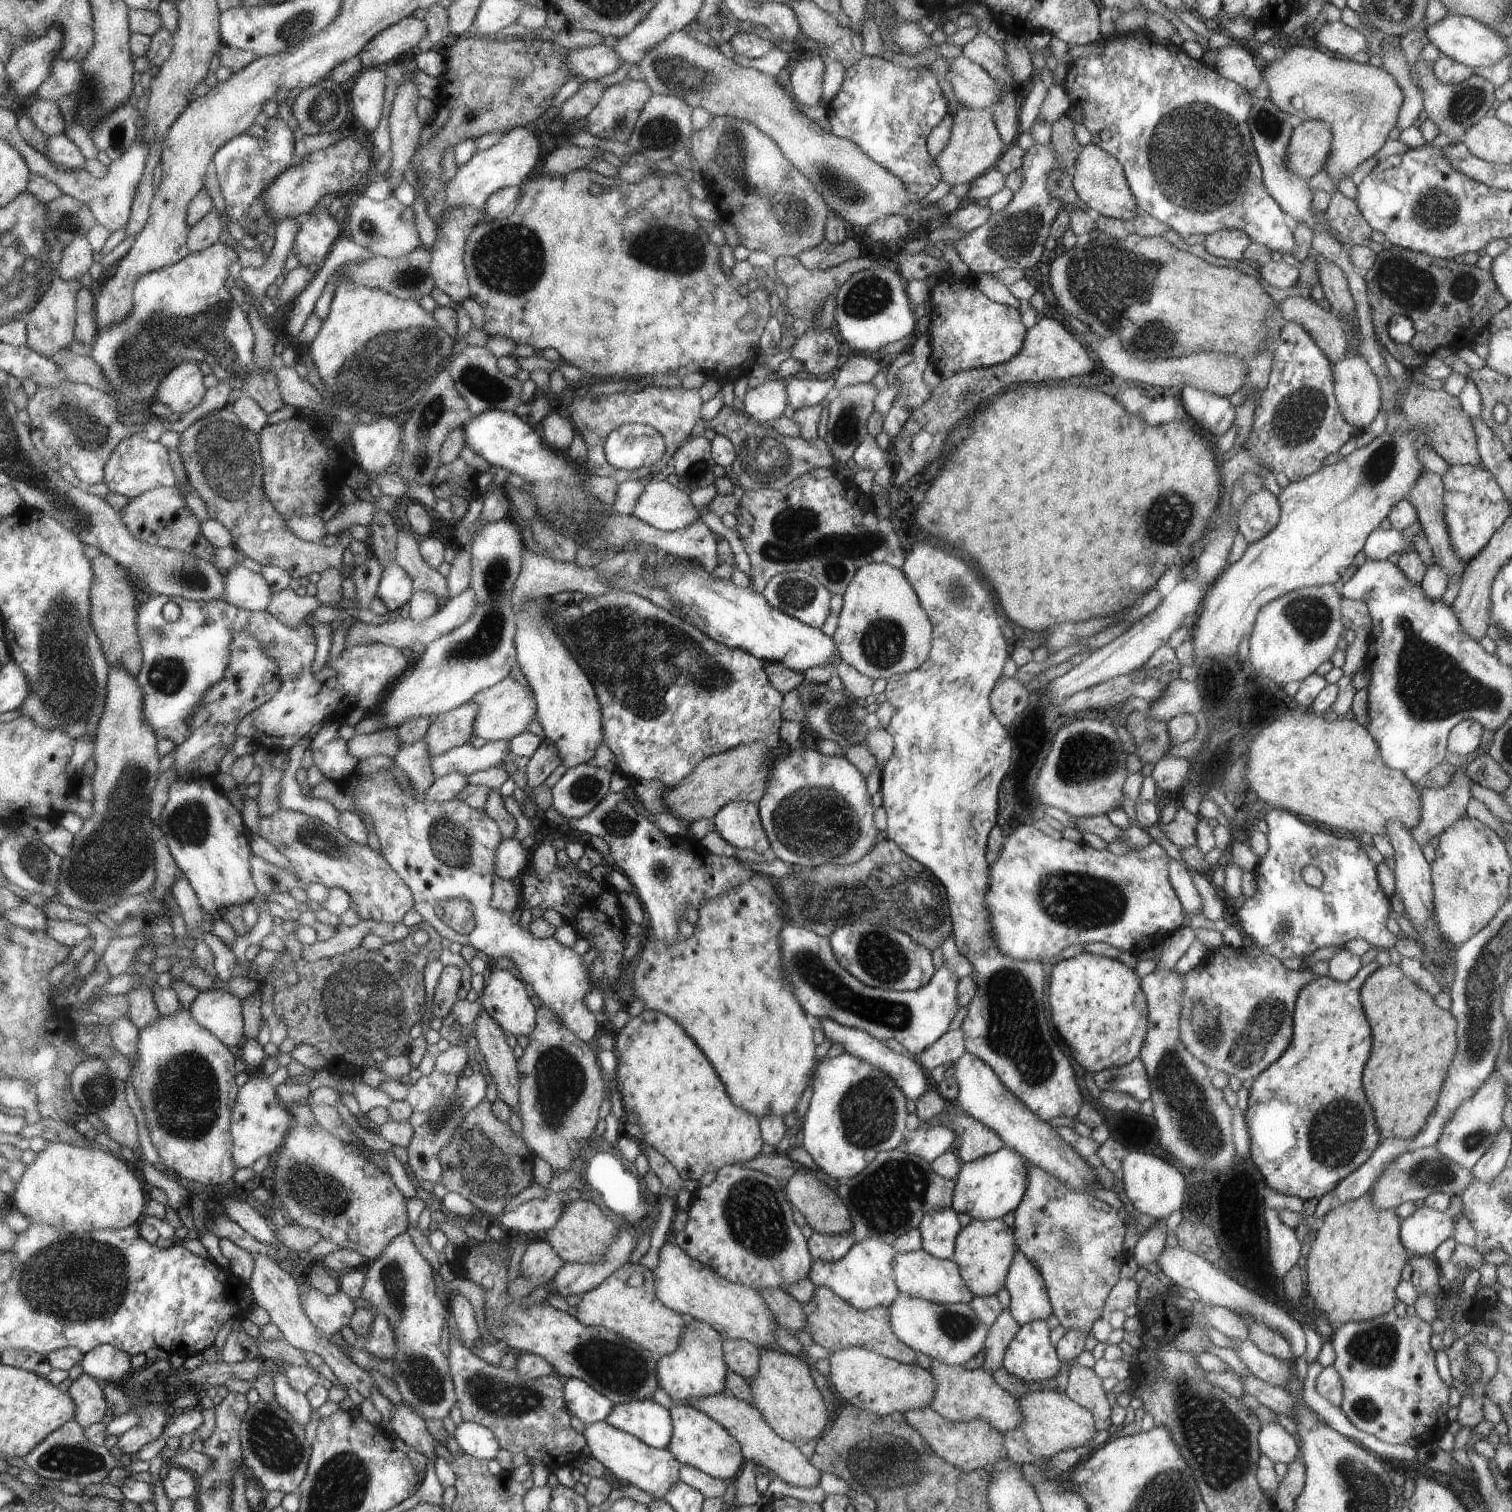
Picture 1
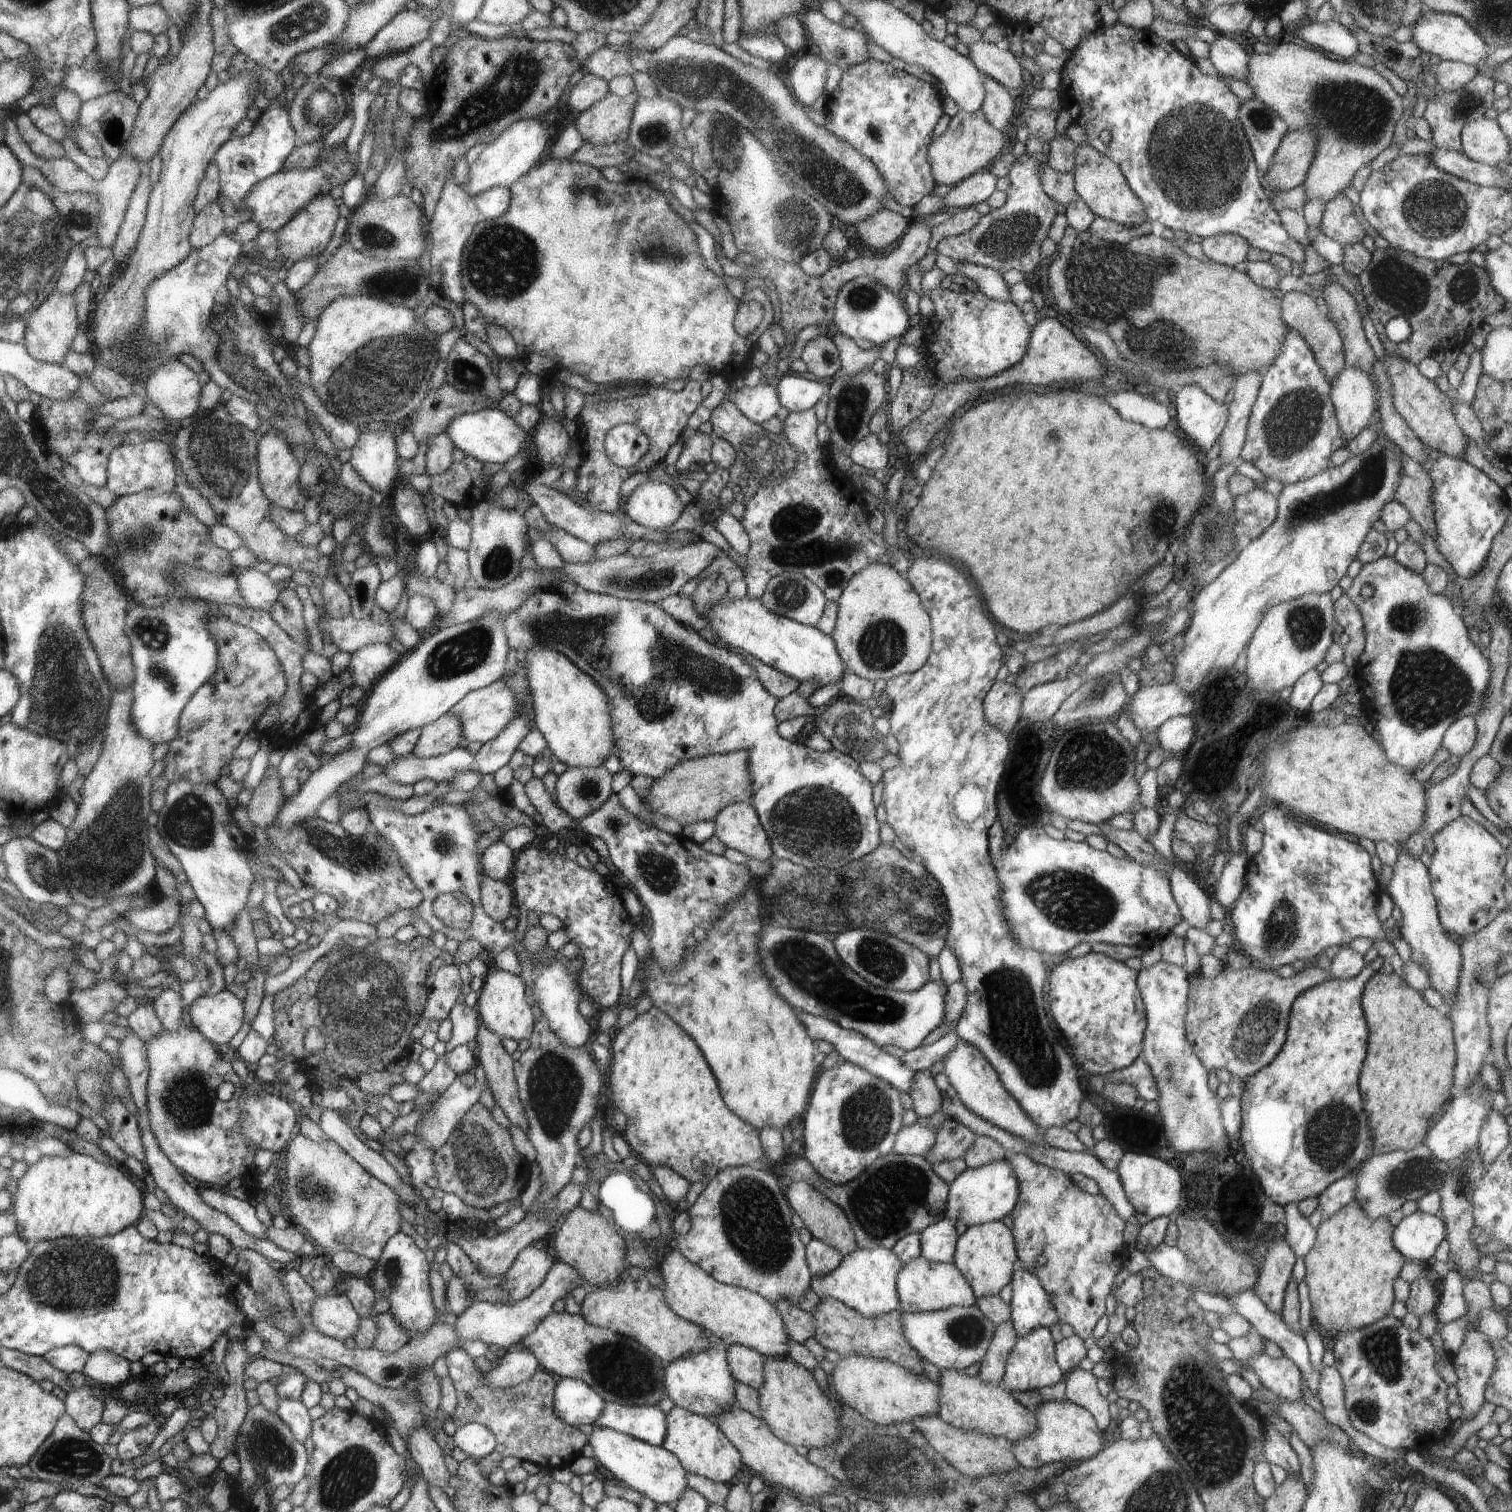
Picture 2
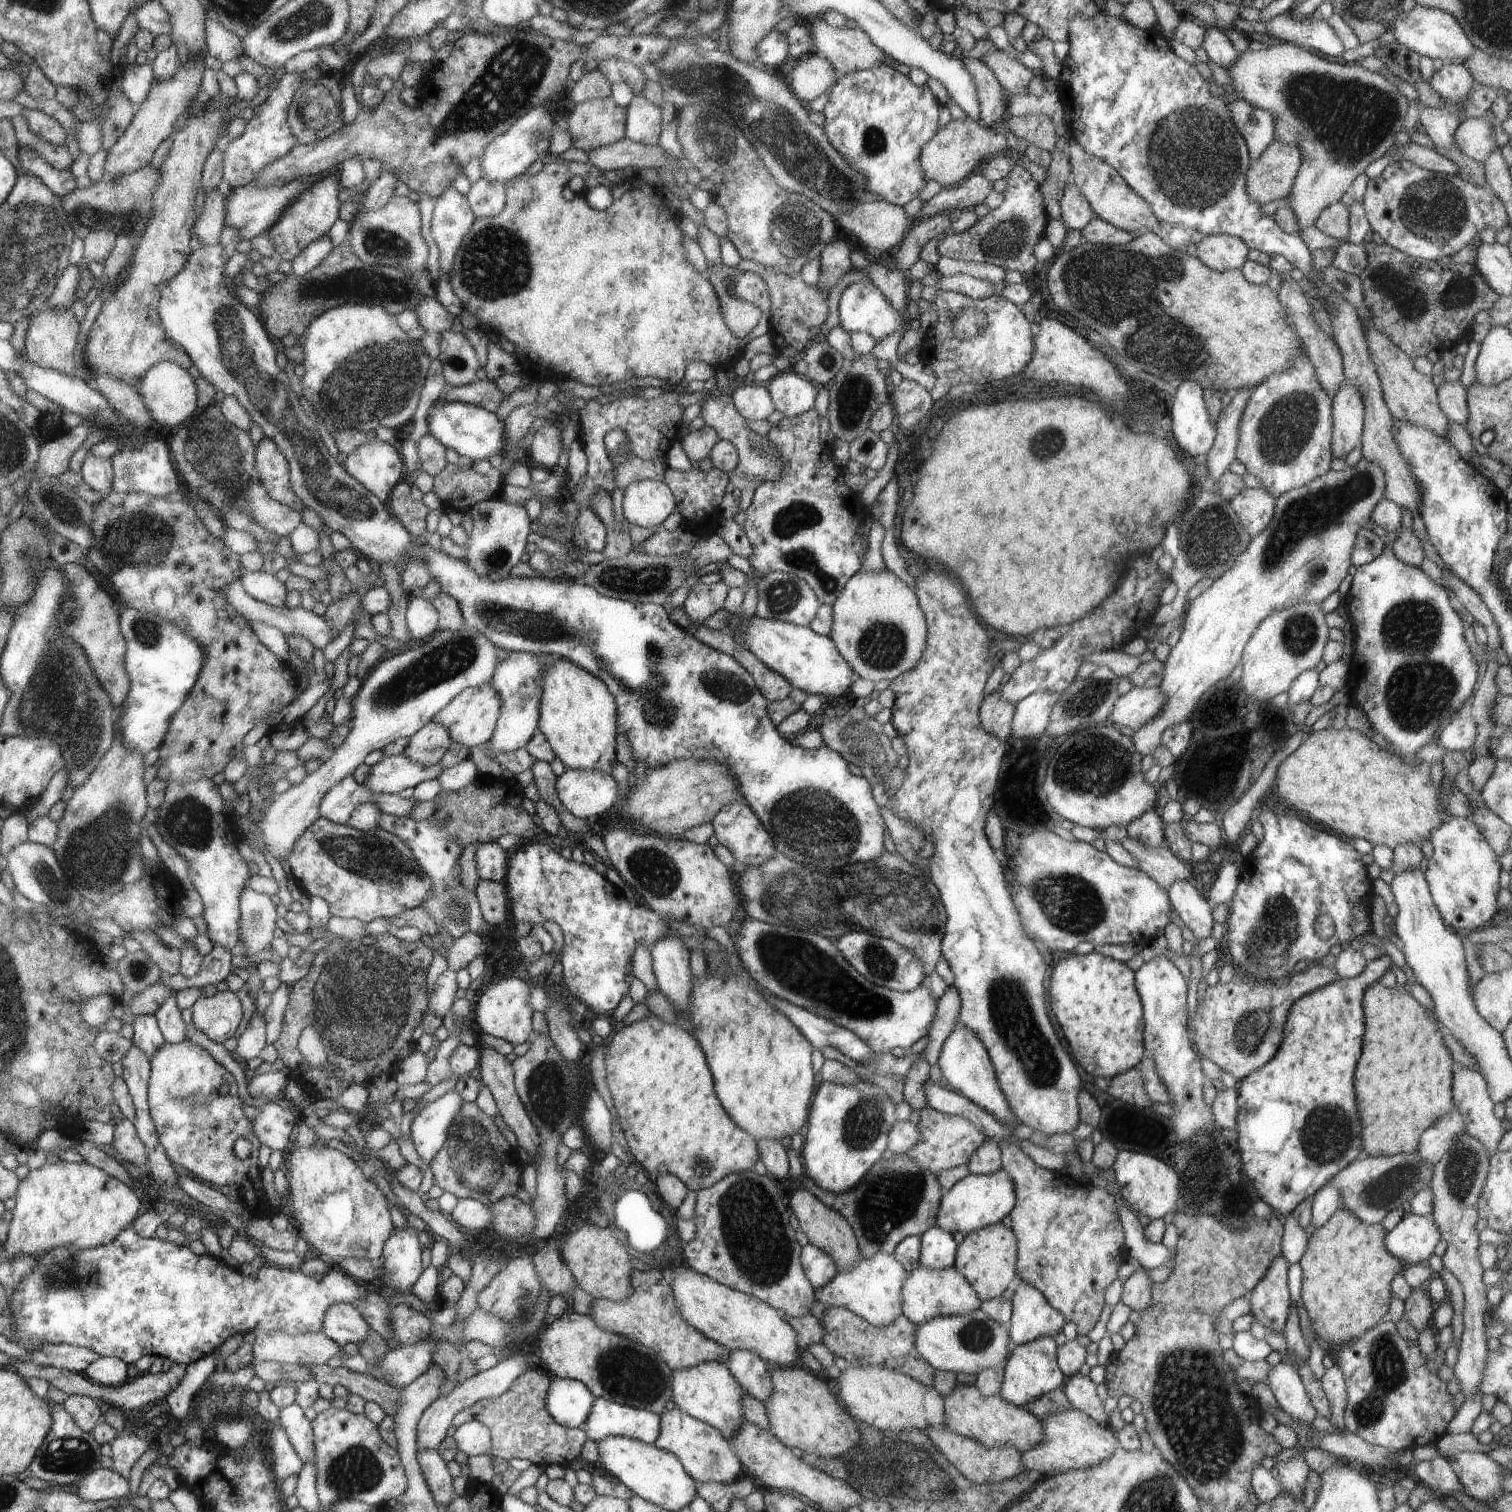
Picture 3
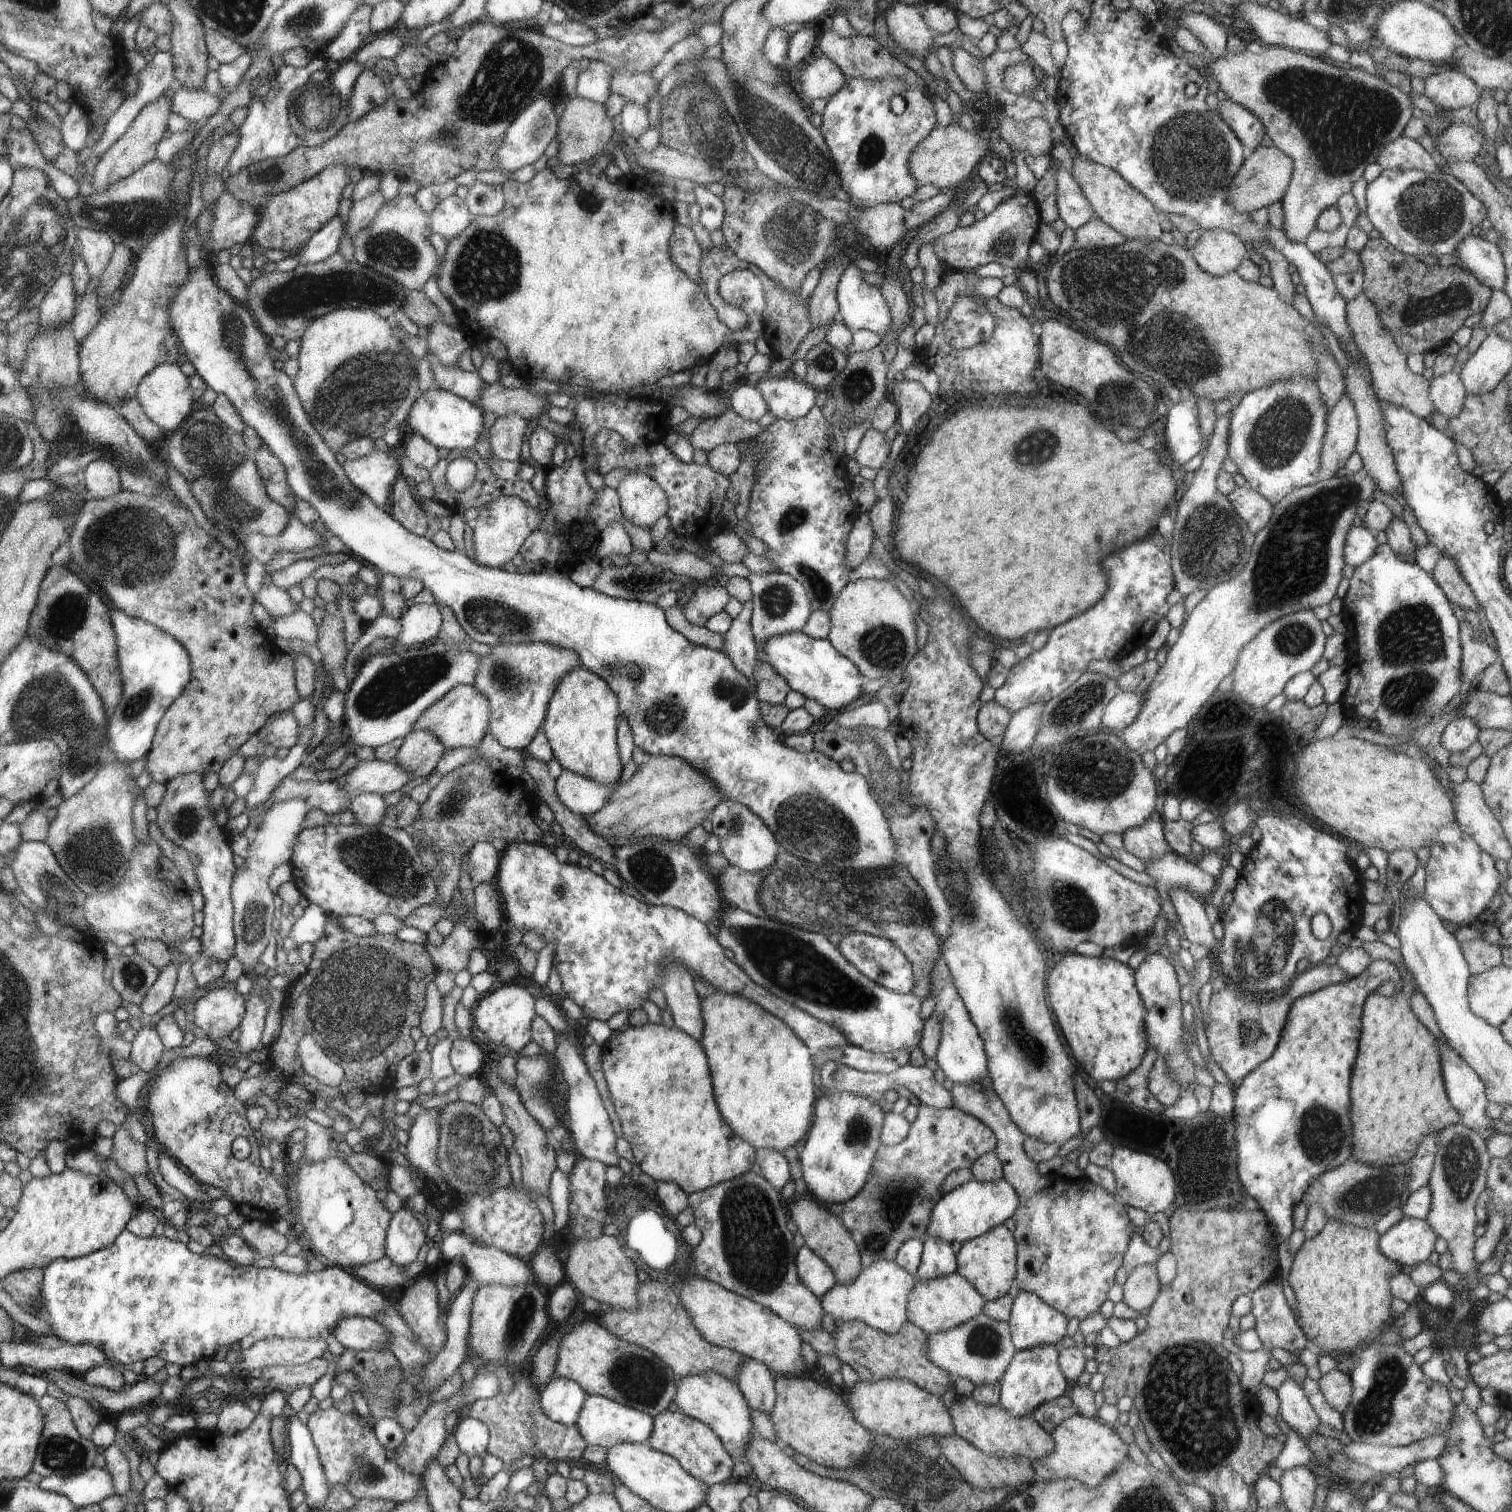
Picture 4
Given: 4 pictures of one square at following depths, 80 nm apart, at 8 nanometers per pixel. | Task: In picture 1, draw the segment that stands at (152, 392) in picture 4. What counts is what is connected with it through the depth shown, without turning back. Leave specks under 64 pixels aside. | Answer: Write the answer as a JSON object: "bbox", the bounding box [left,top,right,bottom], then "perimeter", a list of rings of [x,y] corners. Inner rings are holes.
{"bbox":[156,361,207,416],"perimeter":[[[194,361],[184,362],[172,370],[158,386],[160,390],[156,400],[168,406],[173,413],[181,416],[187,414],[202,402],[207,392],[204,377]]]}

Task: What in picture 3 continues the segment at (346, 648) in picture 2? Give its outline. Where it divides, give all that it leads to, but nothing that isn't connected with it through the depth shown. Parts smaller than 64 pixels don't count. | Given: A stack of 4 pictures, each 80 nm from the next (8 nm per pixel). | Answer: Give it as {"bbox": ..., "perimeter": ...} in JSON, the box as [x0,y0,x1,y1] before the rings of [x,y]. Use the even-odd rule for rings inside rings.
{"bbox":[224,580,338,649],"perimeter":[[[240,580],[227,585],[224,592],[227,601],[234,606],[240,614],[244,615],[250,621],[264,623],[277,628],[279,631],[282,631],[282,634],[286,637],[292,634],[298,635],[299,637],[308,639],[315,648],[324,649],[328,644],[330,644],[330,641],[338,636],[335,627],[332,627],[324,616],[318,616],[312,611],[307,611],[301,606],[293,609],[290,607],[278,608],[260,602],[259,600],[252,598],[252,596],[244,590]]]}

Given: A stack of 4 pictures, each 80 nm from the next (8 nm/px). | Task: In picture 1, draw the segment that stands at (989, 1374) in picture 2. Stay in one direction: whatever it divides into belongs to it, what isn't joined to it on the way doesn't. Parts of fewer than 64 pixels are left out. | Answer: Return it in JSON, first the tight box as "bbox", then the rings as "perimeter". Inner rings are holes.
{"bbox":[982,1308,1020,1373],"perimeter":[[[1004,1308],[1002,1314],[996,1318],[996,1322],[989,1327],[988,1336],[986,1336],[986,1343],[984,1344],[986,1360],[984,1360],[984,1366],[982,1366],[984,1370],[992,1373],[1003,1366],[1006,1348],[1018,1333],[1018,1330],[1020,1330],[1020,1324],[1012,1318],[1012,1312],[1008,1308]]]}

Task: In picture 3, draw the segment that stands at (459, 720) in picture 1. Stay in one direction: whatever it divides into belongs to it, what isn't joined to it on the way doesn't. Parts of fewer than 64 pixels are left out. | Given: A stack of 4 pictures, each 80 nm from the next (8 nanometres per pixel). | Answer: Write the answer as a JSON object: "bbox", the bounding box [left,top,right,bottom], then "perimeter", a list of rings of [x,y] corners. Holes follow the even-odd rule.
{"bbox":[403,722,453,766],"perimeter":[[[428,722],[408,739],[403,754],[424,766],[438,765],[453,740],[445,727]]]}

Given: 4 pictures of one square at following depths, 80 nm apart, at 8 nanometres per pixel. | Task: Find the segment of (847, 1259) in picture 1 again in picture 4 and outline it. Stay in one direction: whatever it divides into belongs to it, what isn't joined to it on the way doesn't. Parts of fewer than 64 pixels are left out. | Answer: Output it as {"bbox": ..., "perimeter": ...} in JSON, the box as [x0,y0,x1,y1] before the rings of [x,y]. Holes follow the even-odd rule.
{"bbox":[822,1260,918,1335],"perimeter":[[[878,1260],[869,1267],[864,1266],[861,1273],[856,1277],[853,1283],[835,1284],[822,1298],[824,1311],[832,1314],[838,1321],[860,1321],[866,1323],[879,1331],[886,1334],[895,1335],[909,1321],[909,1294],[913,1292],[913,1288],[917,1285],[918,1278],[916,1274],[910,1274],[904,1270],[902,1266],[894,1261]]]}

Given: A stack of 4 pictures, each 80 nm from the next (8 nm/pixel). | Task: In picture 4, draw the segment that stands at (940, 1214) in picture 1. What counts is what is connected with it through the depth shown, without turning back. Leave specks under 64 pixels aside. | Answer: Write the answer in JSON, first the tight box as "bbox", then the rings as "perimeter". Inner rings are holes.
{"bbox":[915,1235,957,1279],"perimeter":[[[927,1235],[923,1241],[921,1263],[915,1272],[918,1279],[935,1279],[957,1272],[957,1254],[949,1242]]]}

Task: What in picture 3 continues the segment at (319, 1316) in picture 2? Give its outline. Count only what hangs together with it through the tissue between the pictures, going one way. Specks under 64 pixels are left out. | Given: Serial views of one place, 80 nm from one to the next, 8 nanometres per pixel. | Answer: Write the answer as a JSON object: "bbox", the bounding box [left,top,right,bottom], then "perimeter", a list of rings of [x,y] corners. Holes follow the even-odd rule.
{"bbox":[322,1303,370,1347],"perimeter":[[[342,1303],[326,1311],[322,1332],[340,1347],[345,1344],[360,1345],[368,1338],[370,1331],[369,1322],[356,1307]]]}

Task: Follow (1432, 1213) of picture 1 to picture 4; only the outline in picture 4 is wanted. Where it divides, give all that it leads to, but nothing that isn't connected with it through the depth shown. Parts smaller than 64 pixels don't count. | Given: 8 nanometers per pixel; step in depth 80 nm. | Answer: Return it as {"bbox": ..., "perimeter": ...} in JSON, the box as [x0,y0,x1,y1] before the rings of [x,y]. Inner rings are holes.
{"bbox":[1378,1217,1437,1271],"perimeter":[[[1402,1217],[1378,1241],[1380,1252],[1403,1271],[1428,1261],[1434,1252],[1437,1234],[1425,1220]]]}

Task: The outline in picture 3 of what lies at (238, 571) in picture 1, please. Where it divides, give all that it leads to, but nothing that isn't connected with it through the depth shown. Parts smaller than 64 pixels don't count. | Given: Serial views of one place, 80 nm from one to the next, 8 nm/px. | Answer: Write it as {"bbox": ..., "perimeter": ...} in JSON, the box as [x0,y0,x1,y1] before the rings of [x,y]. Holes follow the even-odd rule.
{"bbox":[240,570,287,607],"perimeter":[[[244,570],[240,579],[244,590],[260,602],[273,607],[286,607],[287,592],[285,583],[276,580],[270,573]]]}

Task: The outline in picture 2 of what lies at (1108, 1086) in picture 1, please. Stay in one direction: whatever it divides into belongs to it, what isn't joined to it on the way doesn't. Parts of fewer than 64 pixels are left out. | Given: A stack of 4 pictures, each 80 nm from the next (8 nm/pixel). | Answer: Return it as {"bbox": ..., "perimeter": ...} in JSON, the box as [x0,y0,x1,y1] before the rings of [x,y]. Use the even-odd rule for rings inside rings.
{"bbox":[1104,1055,1159,1102],"perimeter":[[[1142,1055],[1136,1058],[1130,1066],[1122,1070],[1114,1070],[1114,1072],[1104,1077],[1104,1080],[1125,1082],[1135,1086],[1138,1089],[1138,1094],[1145,1101],[1156,1102],[1156,1100],[1159,1100],[1158,1085]]]}

